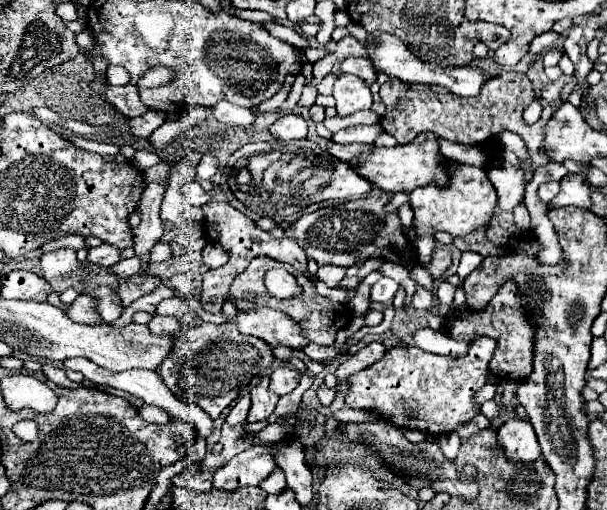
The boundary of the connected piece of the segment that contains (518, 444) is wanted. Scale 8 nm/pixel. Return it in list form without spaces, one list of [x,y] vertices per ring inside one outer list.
[[[509,419],[507,423],[503,423],[497,431],[497,443],[503,447],[505,457],[509,457],[511,461],[529,463],[541,457],[541,447],[529,421]]]

